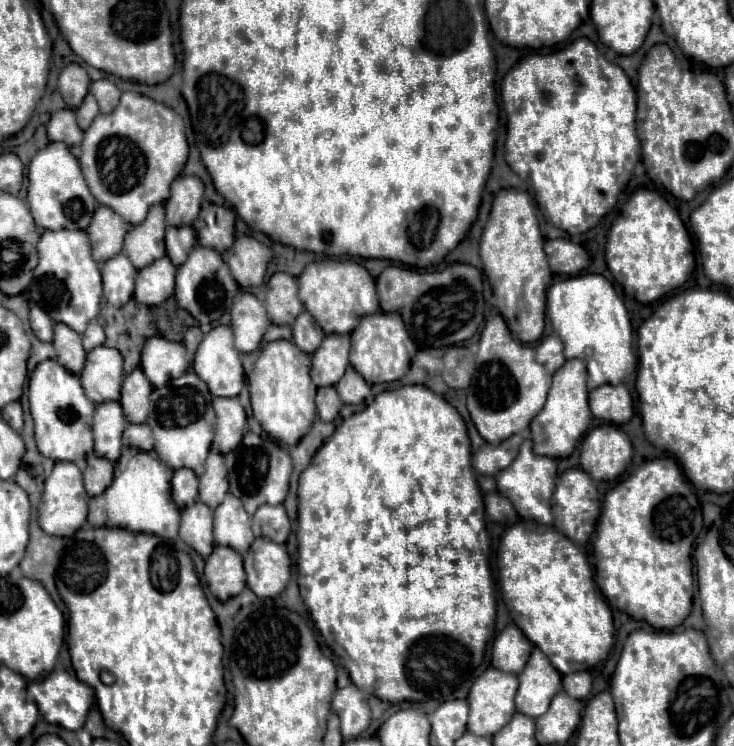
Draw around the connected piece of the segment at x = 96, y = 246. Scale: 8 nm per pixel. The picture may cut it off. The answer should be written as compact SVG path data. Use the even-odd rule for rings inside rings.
M99 206L87 228L91 250L93 250L93 260L105 262L117 256L123 248L123 238L127 230L129 230L129 224L121 220L121 216L117 216L111 208Z

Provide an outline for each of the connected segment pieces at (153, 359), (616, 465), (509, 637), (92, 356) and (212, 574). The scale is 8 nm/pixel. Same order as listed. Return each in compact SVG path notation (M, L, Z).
M151 336L145 342L141 354L141 370L155 388L161 388L169 380L181 376L187 368L189 358L183 344L171 342L161 336Z
M603 424L589 430L581 442L579 464L593 480L615 480L631 462L629 436L617 426Z
M509 624L505 630L493 640L491 648L491 664L501 668L503 672L519 674L529 660L533 644L525 638L525 634L515 626Z
M97 346L87 354L87 362L79 378L85 388L85 396L89 396L91 402L103 404L119 400L123 384L123 356L115 348Z
M215 546L213 554L205 560L205 580L219 600L229 600L245 588L243 560L233 548Z

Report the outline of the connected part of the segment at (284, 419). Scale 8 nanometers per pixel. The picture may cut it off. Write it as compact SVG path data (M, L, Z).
M275 340L263 346L249 376L253 416L267 434L285 444L299 442L315 420L315 392L309 376L309 356L289 340Z

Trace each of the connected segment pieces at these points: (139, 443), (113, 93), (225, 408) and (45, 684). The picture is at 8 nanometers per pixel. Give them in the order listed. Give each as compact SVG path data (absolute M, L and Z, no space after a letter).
M129 424L125 428L123 444L139 450L153 450L153 432L147 424Z
M95 80L95 82L91 82L89 92L97 98L101 112L111 112L117 106L117 100L121 96L119 88L111 80Z
M213 398L213 410L217 414L215 446L219 452L227 454L241 444L247 432L247 416L237 398Z
M53 670L43 682L29 682L29 700L33 700L41 712L41 716L51 722L51 724L59 724L67 730L79 730L87 718L89 706L93 704L95 692L89 684L81 682L79 678L71 676L65 670Z

